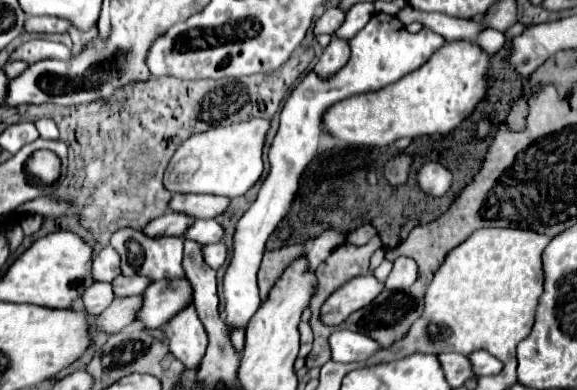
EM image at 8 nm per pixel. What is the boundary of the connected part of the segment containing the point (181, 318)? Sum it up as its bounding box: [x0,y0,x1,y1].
[163,302,207,368]

